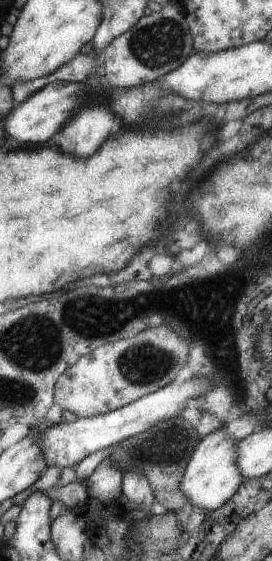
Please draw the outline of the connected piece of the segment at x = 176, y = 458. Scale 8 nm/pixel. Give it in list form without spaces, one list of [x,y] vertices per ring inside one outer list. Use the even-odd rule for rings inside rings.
[[[174,417],[162,422],[158,421],[148,430],[120,441],[120,446],[105,459],[110,459],[110,462],[119,468],[121,476],[126,471],[134,471],[146,477],[155,500],[162,504],[166,511],[170,510],[174,513],[182,509],[187,502],[187,498],[180,490],[180,484],[187,462],[202,440],[200,430],[196,430],[196,421]],[[158,442],[160,442],[160,454],[158,454]]]

